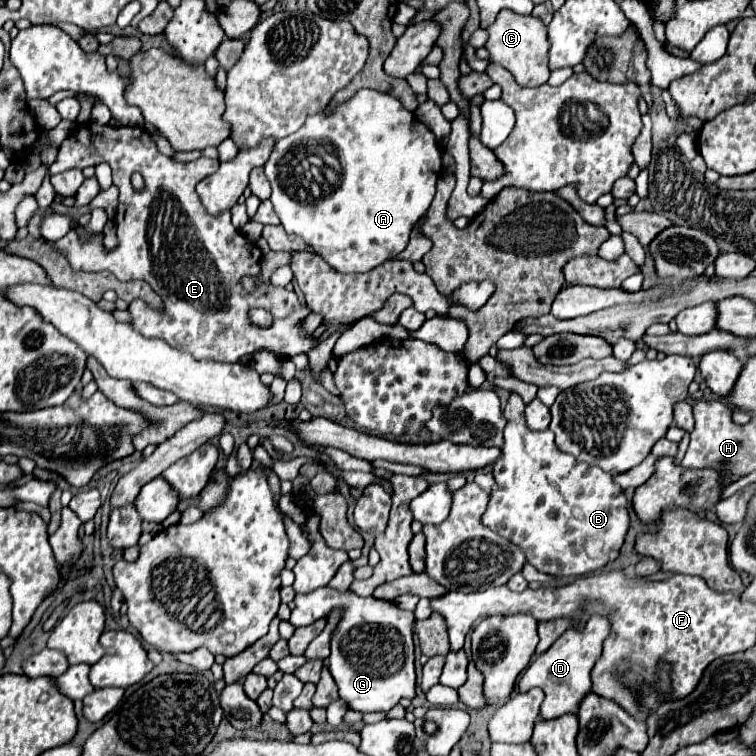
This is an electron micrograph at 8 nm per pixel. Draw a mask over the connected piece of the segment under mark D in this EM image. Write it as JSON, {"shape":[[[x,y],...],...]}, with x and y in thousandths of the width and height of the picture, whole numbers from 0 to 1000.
{"shape":[[[780,817],[772,833],[749,833],[720,865],[714,865],[704,878],[696,884],[685,902],[685,915],[698,915],[701,910],[720,913],[720,929],[714,934],[714,952],[733,952],[746,944],[762,944],[767,929],[780,915],[780,889],[788,873],[794,870],[796,849],[807,839],[804,823],[799,817]]]}

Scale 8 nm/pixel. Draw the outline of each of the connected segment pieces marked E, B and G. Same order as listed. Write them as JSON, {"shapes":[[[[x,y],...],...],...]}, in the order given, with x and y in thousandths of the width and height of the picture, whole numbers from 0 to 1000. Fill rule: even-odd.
{"shapes":[[[[114,161],[101,167],[85,185],[77,212],[66,220],[66,230],[87,228],[93,222],[111,225],[135,214],[146,217],[151,243],[159,254],[152,284],[159,320],[156,328],[140,336],[135,328],[134,308],[127,310],[122,320],[106,323],[98,299],[90,312],[66,323],[87,336],[98,357],[143,357],[156,370],[175,368],[196,373],[214,394],[217,407],[212,413],[190,397],[172,402],[169,410],[175,415],[175,431],[185,442],[193,447],[206,444],[233,463],[251,466],[257,474],[283,474],[307,481],[341,463],[354,463],[365,474],[386,474],[407,468],[421,458],[415,442],[399,434],[399,423],[410,415],[410,407],[397,402],[389,386],[378,386],[378,381],[360,376],[341,376],[333,386],[320,386],[315,381],[323,365],[344,365],[347,333],[339,323],[315,310],[307,299],[304,278],[280,286],[272,280],[259,257],[259,243],[288,225],[288,212],[267,206],[249,217],[233,214],[217,206],[206,196],[201,180],[185,167],[146,169]],[[175,228],[185,228],[190,233],[190,254],[175,251]],[[331,407],[349,407],[360,413],[362,429],[357,434],[331,431]]],[[[683,519],[675,521],[675,529],[667,540],[667,553],[669,566],[667,587],[661,593],[664,601],[651,614],[653,643],[648,664],[638,680],[638,693],[683,720],[693,730],[696,741],[720,759],[770,762],[794,754],[804,743],[815,741],[833,696],[833,680],[831,661],[823,646],[810,635],[810,627],[794,622],[791,616],[775,616],[772,611],[762,611],[754,601],[735,595],[730,569],[698,569],[693,553],[693,532]]],[[[418,778],[410,786],[392,786],[392,804],[384,825],[389,831],[407,828],[423,817],[434,817],[442,804],[452,807],[450,823],[439,836],[434,886],[447,907],[447,921],[471,942],[513,942],[532,923],[545,926],[550,910],[548,892],[548,810],[529,807],[521,796],[476,791],[468,783],[447,783],[439,778]]]]}

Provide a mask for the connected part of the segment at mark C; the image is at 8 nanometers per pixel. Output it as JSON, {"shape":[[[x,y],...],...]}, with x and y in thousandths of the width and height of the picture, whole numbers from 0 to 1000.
{"shape":[[[664,13],[651,34],[643,37],[648,45],[643,63],[648,69],[648,79],[667,87],[685,111],[690,114],[714,114],[725,108],[728,90],[725,90],[725,66],[728,53],[722,45],[722,34],[709,21],[688,21],[675,13]]]}

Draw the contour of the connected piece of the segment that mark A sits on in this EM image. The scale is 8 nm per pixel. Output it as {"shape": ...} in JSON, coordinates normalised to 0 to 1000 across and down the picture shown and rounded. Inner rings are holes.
{"shape":[[[474,119],[437,151],[418,148],[405,156],[394,175],[368,185],[349,217],[349,228],[360,246],[362,280],[381,310],[402,315],[418,336],[450,360],[487,360],[537,328],[545,302],[566,280],[577,257],[585,201],[566,167],[534,146],[526,130],[497,119]],[[413,217],[418,217],[418,259],[413,251]]]}

